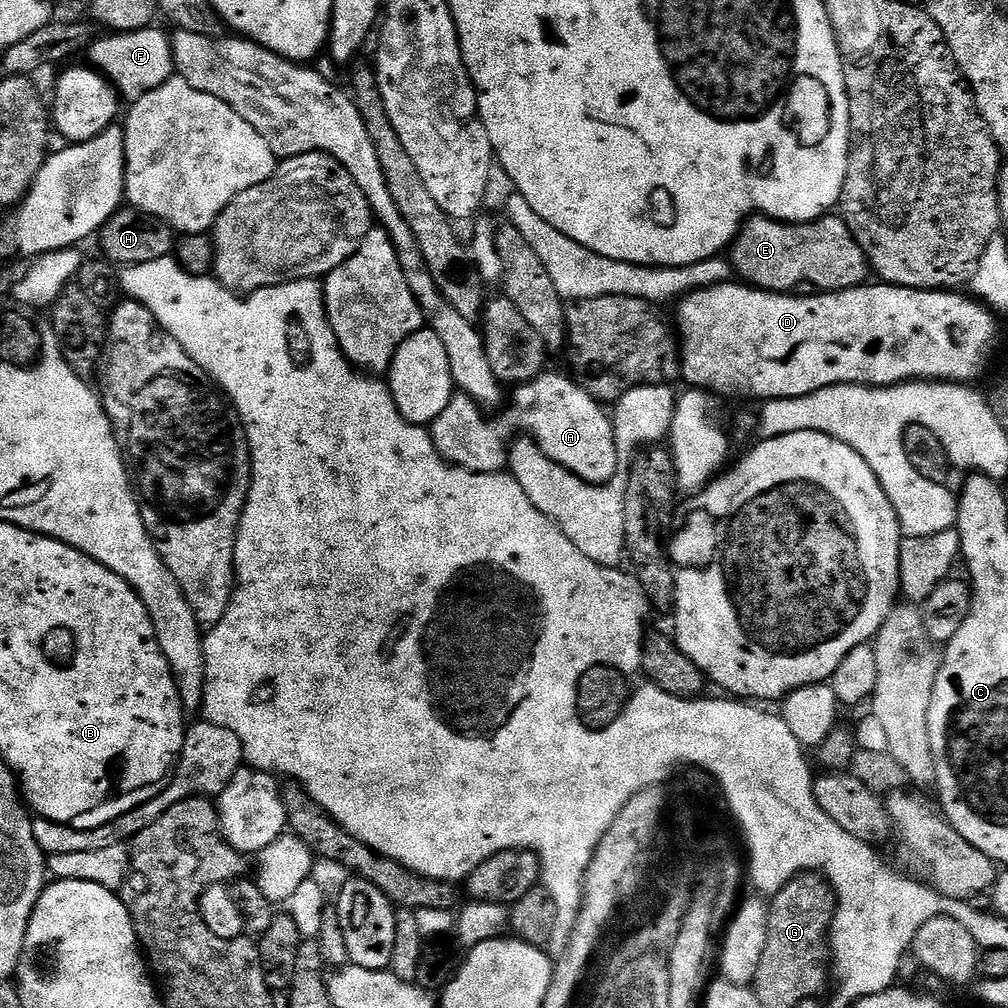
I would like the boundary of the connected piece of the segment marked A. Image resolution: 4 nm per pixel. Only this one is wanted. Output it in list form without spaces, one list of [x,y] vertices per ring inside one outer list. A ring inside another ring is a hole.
[[[551,370],[527,380],[525,384],[519,385],[512,396],[512,405],[508,408],[504,420],[487,420],[485,413],[479,404],[476,404],[463,394],[453,395],[452,401],[438,414],[438,418],[430,425],[432,441],[436,452],[442,459],[453,464],[456,468],[465,468],[471,472],[504,472],[508,463],[508,450],[510,437],[513,435],[512,428],[521,428],[521,433],[527,434],[558,466],[570,470],[580,480],[587,484],[607,484],[613,480],[621,467],[620,451],[616,449],[616,429],[613,421],[603,412],[601,401],[595,400],[585,388],[580,387],[575,380],[567,375],[559,376]]]

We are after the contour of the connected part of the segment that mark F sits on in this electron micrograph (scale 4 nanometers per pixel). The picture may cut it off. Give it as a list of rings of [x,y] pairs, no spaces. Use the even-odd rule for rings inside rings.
[[[149,26],[137,32],[101,35],[92,41],[90,51],[91,67],[99,72],[121,97],[124,95],[125,101],[128,102],[145,96],[150,90],[162,86],[174,76],[172,43],[156,26]]]

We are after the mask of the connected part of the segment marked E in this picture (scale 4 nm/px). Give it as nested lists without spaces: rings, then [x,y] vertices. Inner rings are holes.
[[[839,214],[821,216],[807,224],[786,224],[783,220],[772,220],[768,216],[753,215],[740,225],[735,240],[730,245],[732,271],[743,283],[761,288],[764,292],[791,293],[800,290],[803,284],[813,284],[820,292],[841,292],[859,288],[870,276],[868,255],[858,246],[854,234],[850,234],[848,223]]]

